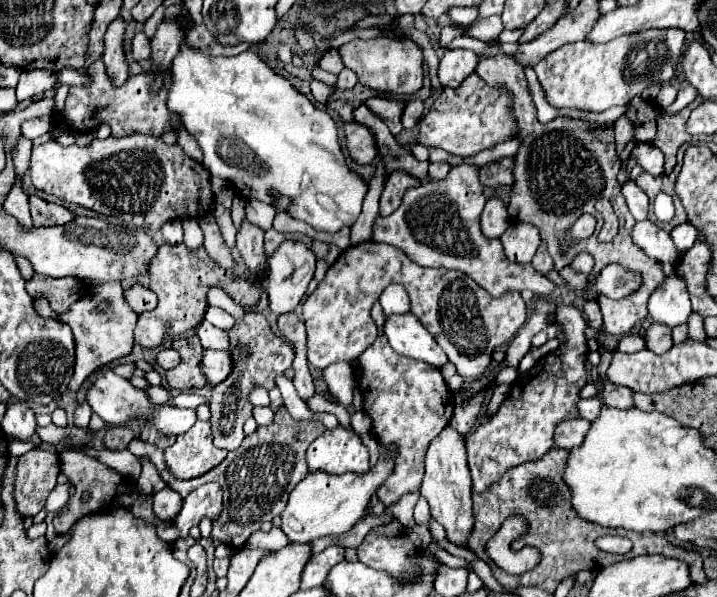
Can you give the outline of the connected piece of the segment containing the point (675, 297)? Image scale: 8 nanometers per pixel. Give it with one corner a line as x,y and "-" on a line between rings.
680,276
666,278
664,284
660,284
660,288
656,288
656,292
650,296
648,312
654,322
666,324
668,328
686,324
692,308
684,280
680,280

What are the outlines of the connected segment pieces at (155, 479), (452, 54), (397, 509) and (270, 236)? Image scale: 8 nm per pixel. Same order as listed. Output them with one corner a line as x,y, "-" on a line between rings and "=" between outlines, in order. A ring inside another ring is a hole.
140,456
138,460
140,460
140,464
142,464
142,474
140,474
140,478
138,478
138,488
140,488
140,492
142,492
142,494
156,494
158,490
162,490
162,488
166,486
164,480
160,478
160,474
158,474
156,466
150,462
150,458
=
464,48
446,50
444,56
440,58
438,78
442,86
458,88
460,82
476,70
476,64
478,64
478,56
472,50
464,50
=
408,494
402,500
398,500
398,504
388,506
386,512
392,514
404,528
414,528
416,522
412,518
412,508
414,508
414,504
416,504
418,498
420,498
420,494
=
270,228
270,230
266,230
266,238
264,238
264,248
272,254
286,238
290,238
290,236
286,236
286,234
278,234
274,228

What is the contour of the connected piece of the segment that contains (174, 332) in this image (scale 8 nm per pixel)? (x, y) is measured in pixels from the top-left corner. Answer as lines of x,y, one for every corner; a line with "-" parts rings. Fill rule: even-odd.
162,244
150,262
150,288
158,296
158,306
152,312
144,312
138,316
138,324
134,328
134,342
142,348
158,348
164,342
176,340
180,334
194,330
202,322
208,306
206,290
218,284
226,290
226,294
230,294
236,304
242,306
254,306
262,294
258,282
250,282
247,273
236,276
232,270
220,268
206,254
204,248
188,250
184,248
184,244

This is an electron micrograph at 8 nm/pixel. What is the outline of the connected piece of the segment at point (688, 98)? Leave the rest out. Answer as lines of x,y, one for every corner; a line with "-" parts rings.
682,86
682,88
678,90
678,98
676,98
676,102
674,102
672,106
668,106
666,110
668,110
668,112
678,112
680,108
688,106
696,96
698,96
698,90
696,90
696,88
692,88
692,86

